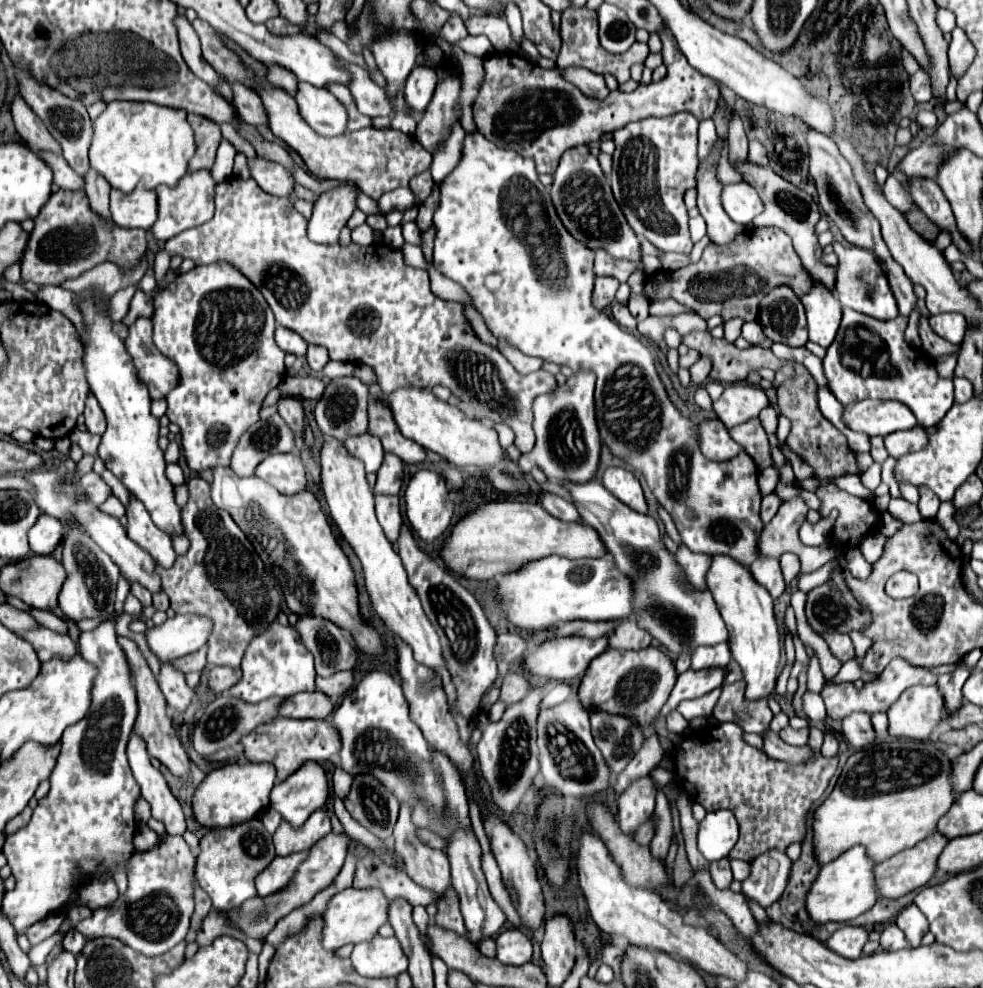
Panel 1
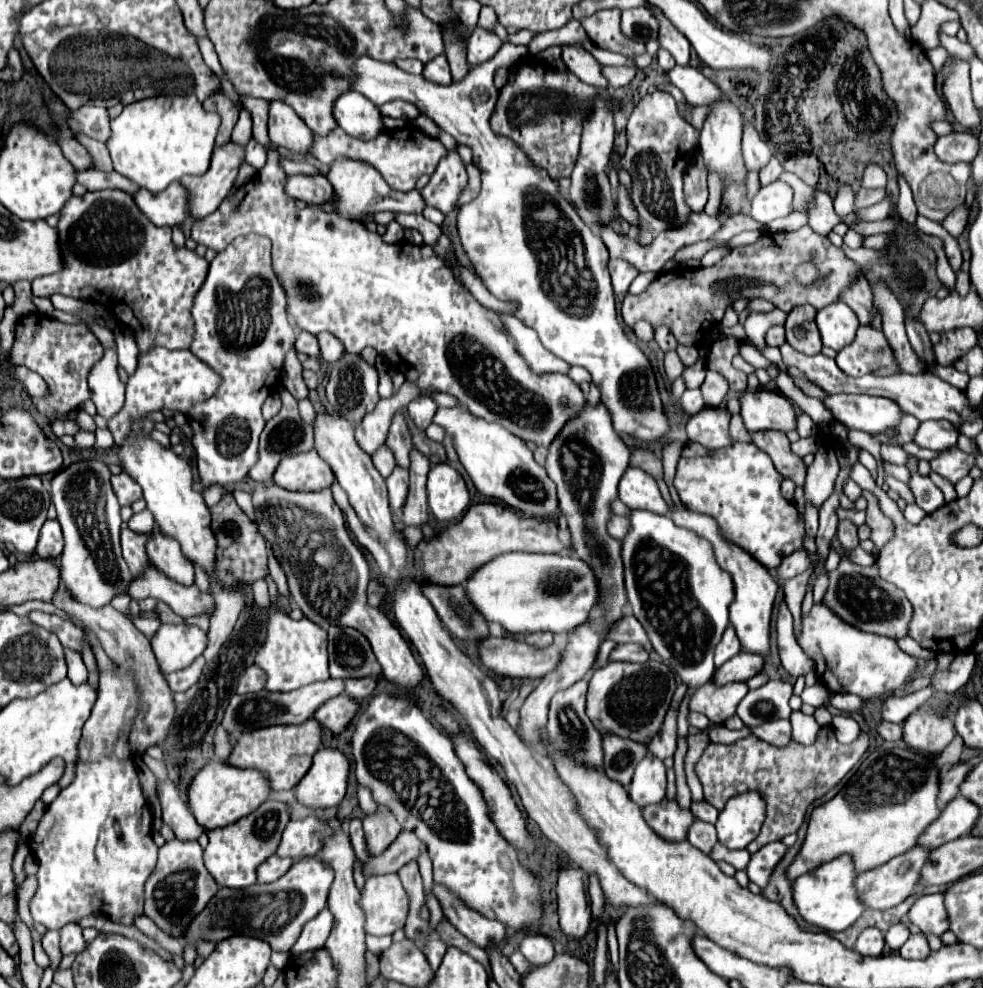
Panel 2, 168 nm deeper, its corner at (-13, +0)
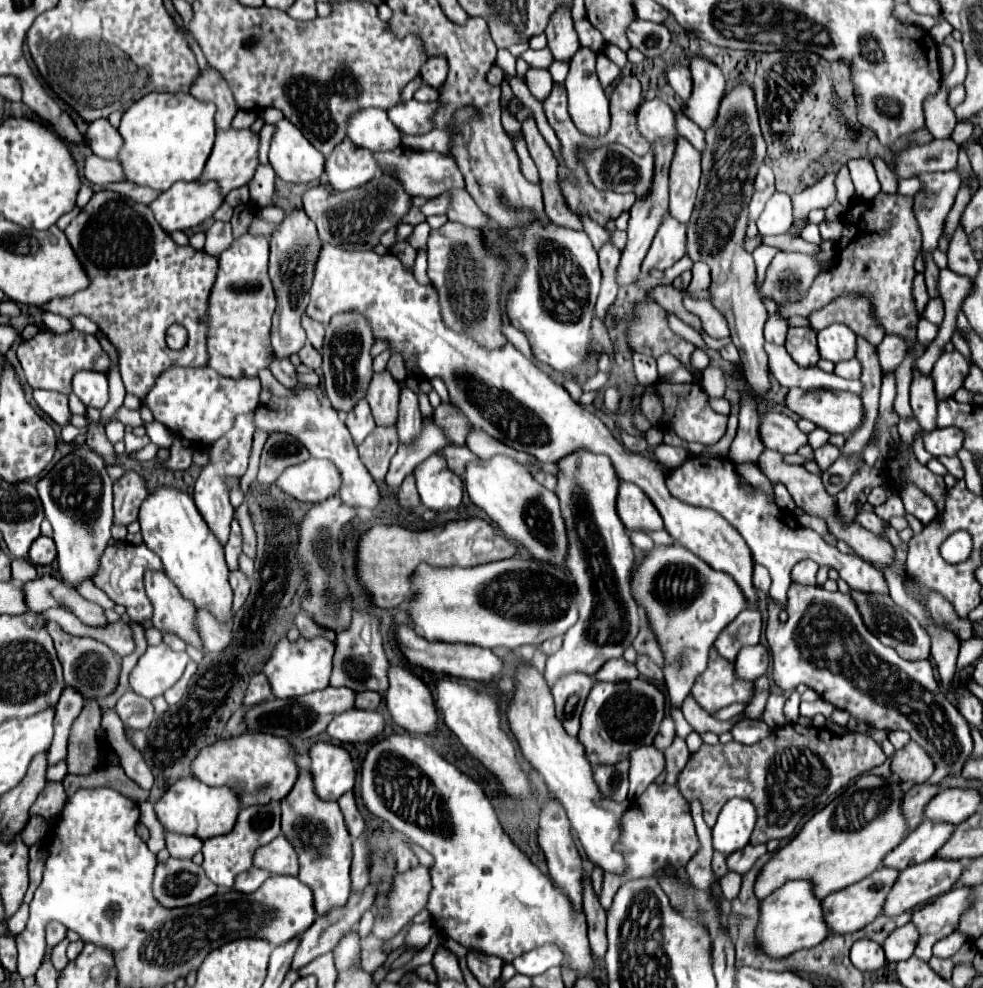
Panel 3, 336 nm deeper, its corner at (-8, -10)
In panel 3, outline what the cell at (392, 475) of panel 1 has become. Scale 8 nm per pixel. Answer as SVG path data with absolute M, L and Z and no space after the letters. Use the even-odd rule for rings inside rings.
M388 370L374 372L366 392L366 400L372 408L376 424L384 426L396 424L398 398L400 398L400 384L392 378L392 374Z

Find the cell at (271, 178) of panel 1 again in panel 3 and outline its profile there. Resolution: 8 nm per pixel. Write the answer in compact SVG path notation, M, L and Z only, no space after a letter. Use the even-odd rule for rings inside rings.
M392 174L372 178L364 186L338 192L332 186L312 186L302 200L302 206L310 220L316 222L322 242L338 246L342 250L372 250L380 244L380 236L410 212L412 196L406 194L400 180Z

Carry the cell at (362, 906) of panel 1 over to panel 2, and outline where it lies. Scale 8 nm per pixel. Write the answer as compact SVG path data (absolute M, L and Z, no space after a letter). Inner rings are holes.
M397 874L369 876L361 890L359 906L365 914L365 932L373 936L393 934L407 918L407 894Z

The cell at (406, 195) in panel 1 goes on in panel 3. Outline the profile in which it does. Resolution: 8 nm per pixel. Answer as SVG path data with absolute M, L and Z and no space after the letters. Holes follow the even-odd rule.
M450 190L448 194L452 196L452 206L448 210L448 218L452 222L460 222L470 228L484 228L488 224L488 216L482 214L466 190Z

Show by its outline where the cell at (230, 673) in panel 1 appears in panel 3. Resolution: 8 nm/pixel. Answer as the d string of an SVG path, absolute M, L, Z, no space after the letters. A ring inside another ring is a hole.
M262 672L254 674L250 678L250 684L248 684L248 690L246 690L246 696L244 696L244 704L254 706L254 704L264 702L266 698L270 698L270 694L272 694L272 688L270 688L268 678Z

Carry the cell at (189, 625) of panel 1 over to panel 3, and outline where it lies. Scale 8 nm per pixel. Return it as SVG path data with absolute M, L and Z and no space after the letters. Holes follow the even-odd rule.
M164 642L158 646L148 646L144 656L130 672L130 686L136 694L148 700L162 696L178 682L188 660L190 658L186 652L174 652Z

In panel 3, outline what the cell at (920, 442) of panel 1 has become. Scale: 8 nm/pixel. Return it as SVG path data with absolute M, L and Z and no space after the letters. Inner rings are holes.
M956 426L936 428L934 432L924 434L924 446L932 456L956 456L964 438L964 432Z

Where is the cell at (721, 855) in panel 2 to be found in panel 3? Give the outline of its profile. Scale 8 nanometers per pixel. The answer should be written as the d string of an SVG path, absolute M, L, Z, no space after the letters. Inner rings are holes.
M650 784L636 800L632 800L630 808L622 814L618 826L620 826L620 840L614 844L614 850L624 856L626 870L622 874L604 872L604 882L600 892L600 902L604 910L610 908L616 890L624 882L632 878L650 876L658 870L664 870L666 866L672 866L676 870L684 868L700 846L690 816L688 800L680 794L676 786L668 786L668 784L660 784L660 786Z

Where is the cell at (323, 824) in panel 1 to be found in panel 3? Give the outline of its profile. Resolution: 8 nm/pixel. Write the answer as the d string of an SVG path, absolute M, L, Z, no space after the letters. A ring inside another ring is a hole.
M282 836L274 838L270 844L260 846L254 852L254 866L270 874L286 874L286 876L298 874L298 858L294 854L294 848Z

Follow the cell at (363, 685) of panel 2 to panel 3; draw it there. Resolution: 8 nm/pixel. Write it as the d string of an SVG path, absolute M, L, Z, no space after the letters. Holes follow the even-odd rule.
M358 692L356 694L356 708L362 710L376 710L382 702L382 696L378 692Z

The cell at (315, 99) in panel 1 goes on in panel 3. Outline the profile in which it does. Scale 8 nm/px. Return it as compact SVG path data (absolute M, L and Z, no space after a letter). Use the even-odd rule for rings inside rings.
M368 108L348 122L348 138L372 152L394 150L402 144L402 132L390 122L386 110Z

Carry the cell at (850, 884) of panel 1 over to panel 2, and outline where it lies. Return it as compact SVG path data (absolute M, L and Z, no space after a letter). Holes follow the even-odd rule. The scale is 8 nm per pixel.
M845 854L815 868L815 872L807 872L807 874L799 876L793 886L793 898L795 898L795 904L801 912L801 916L809 924L815 924L825 932L847 930L853 922L857 922L857 918L865 910L865 904L855 888L855 880L857 880L855 862L851 856L845 856Z

